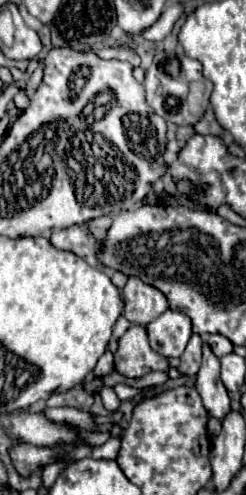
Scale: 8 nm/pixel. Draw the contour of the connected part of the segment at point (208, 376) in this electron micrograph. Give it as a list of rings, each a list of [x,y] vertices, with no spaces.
[[[204,345],[204,359],[196,373],[196,389],[210,417],[222,421],[230,413],[230,397],[220,381],[220,361],[212,355],[208,345]]]

